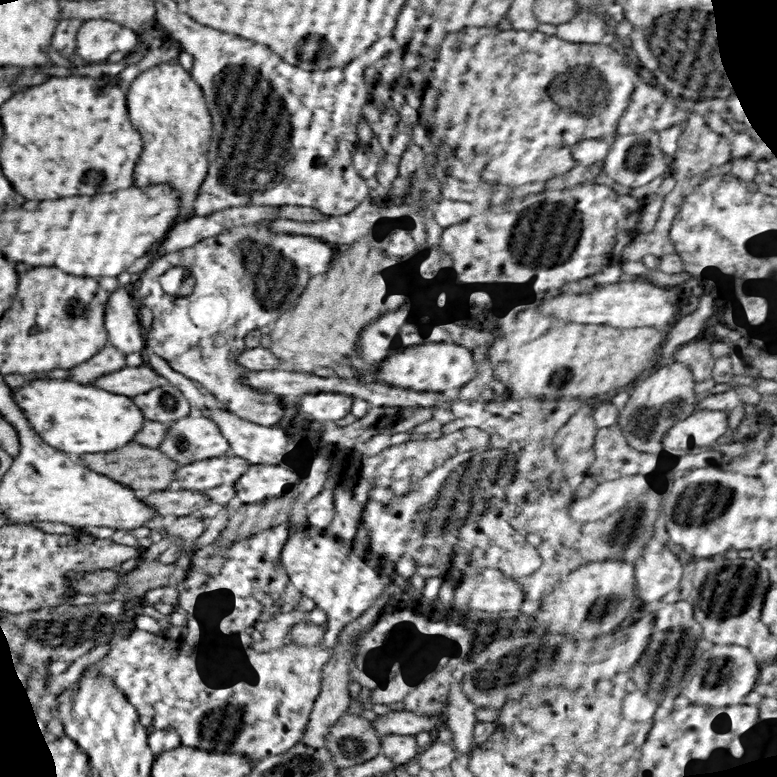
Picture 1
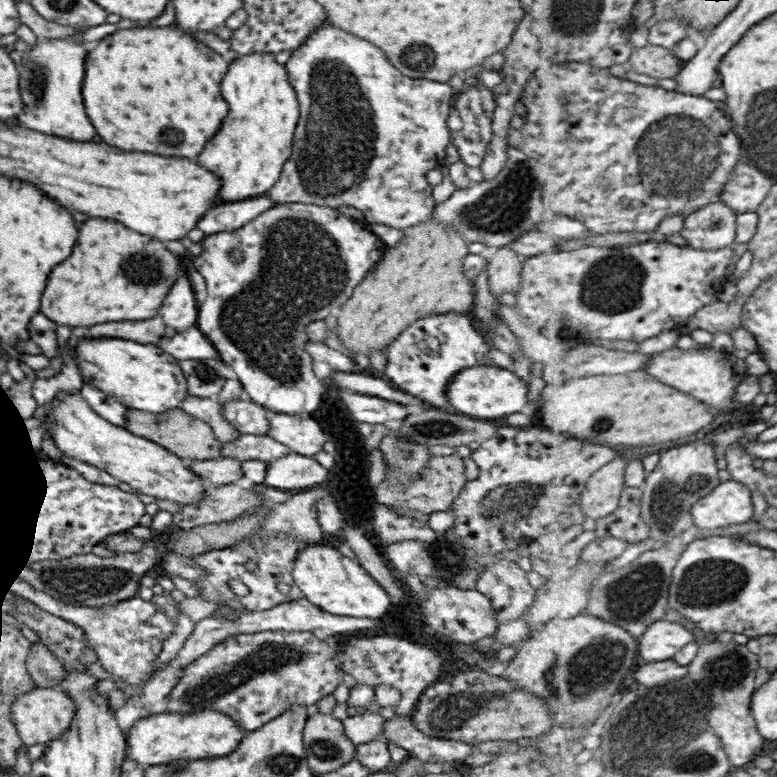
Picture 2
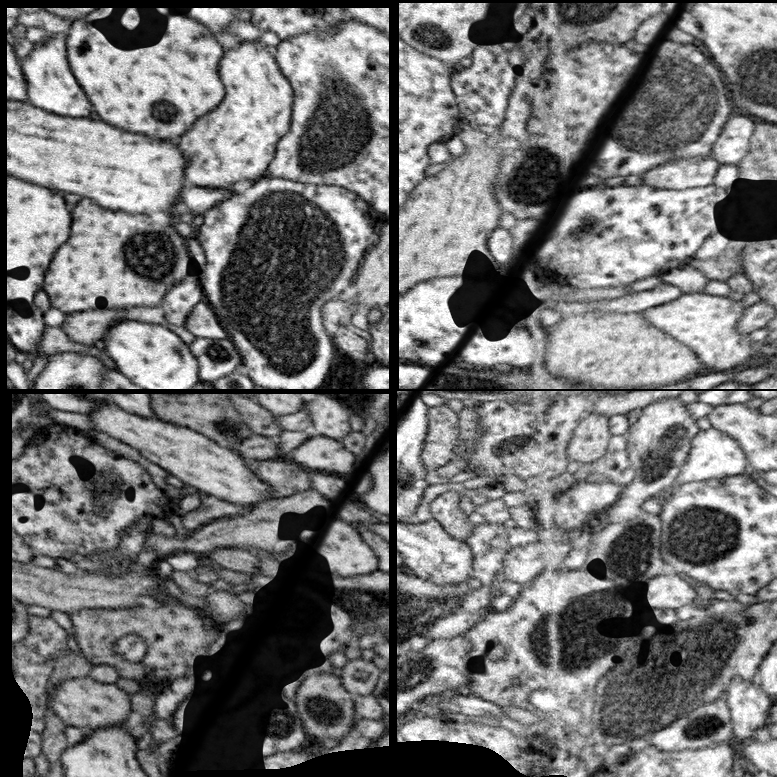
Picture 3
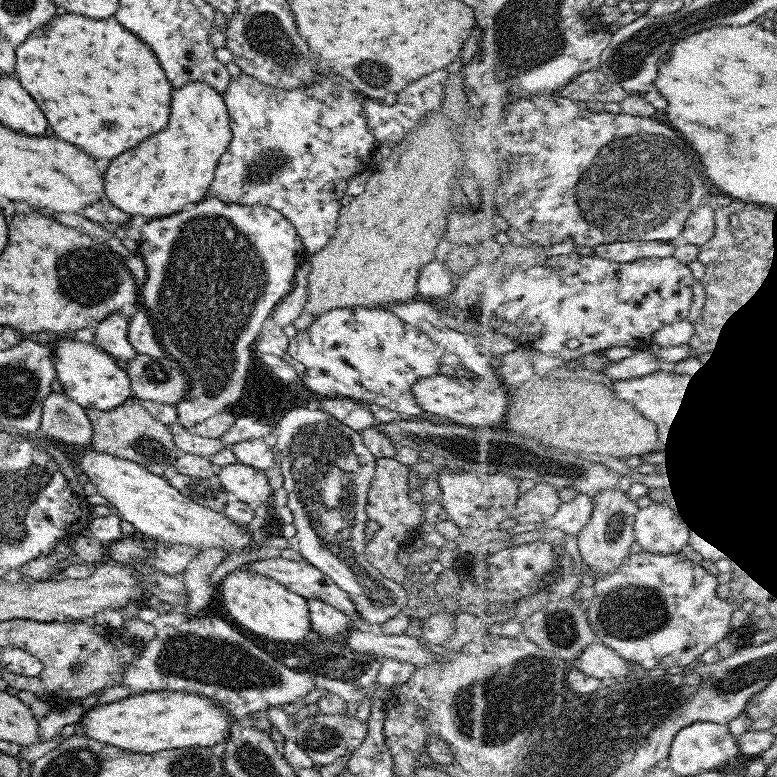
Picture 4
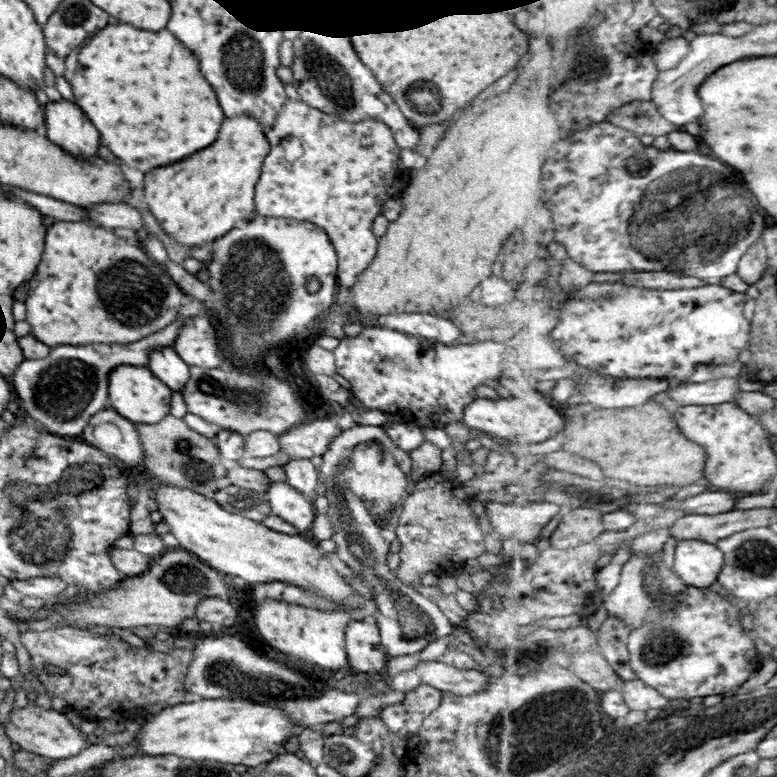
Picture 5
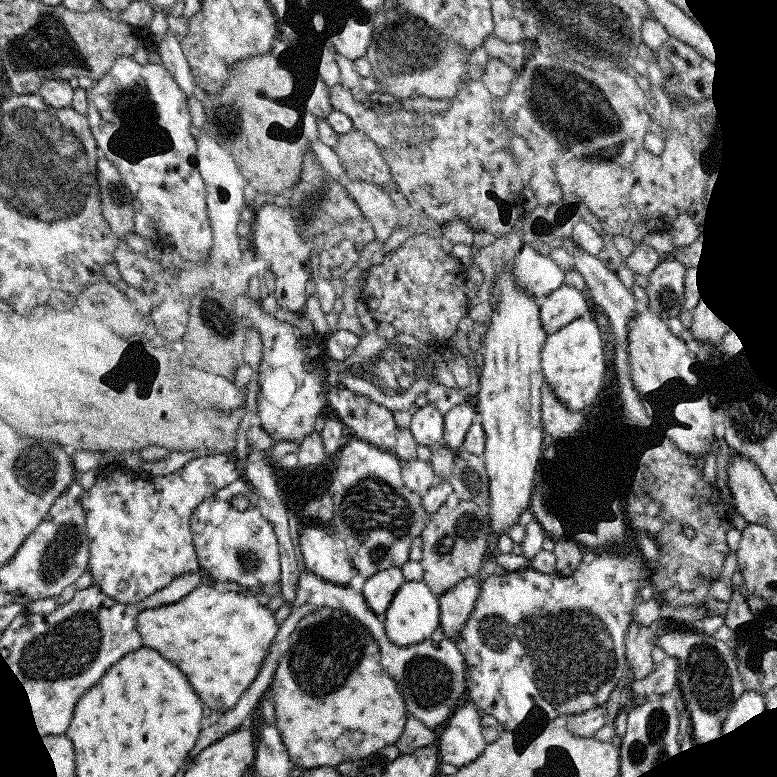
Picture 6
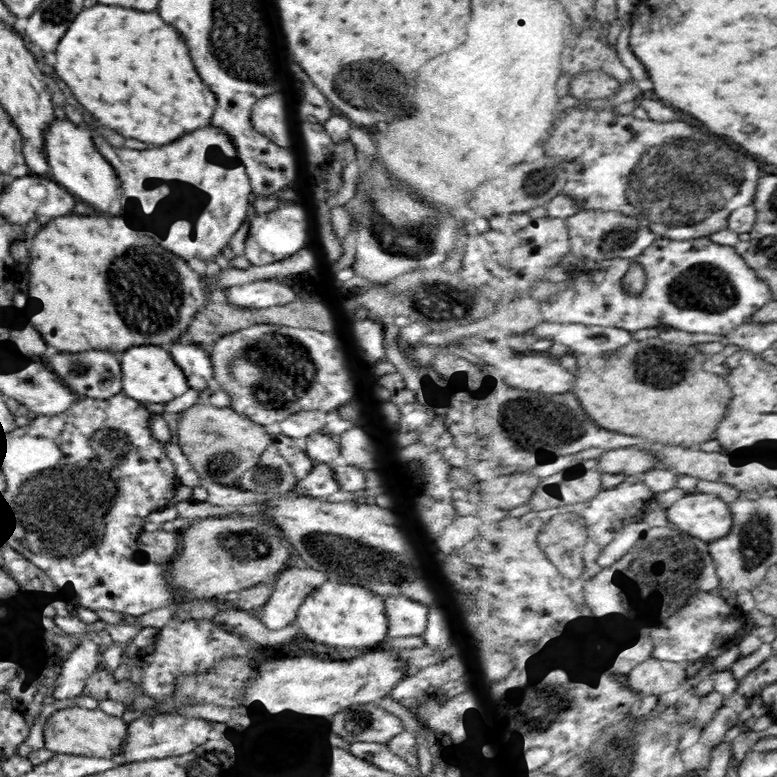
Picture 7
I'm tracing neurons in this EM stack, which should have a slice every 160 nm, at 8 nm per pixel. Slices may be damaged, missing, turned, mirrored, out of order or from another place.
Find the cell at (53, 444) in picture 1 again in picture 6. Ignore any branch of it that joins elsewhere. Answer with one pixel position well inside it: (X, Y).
(412, 618)

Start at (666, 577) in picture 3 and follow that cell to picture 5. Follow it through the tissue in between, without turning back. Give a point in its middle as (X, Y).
(640, 697)

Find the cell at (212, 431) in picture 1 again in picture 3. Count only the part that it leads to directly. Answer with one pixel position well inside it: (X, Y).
(278, 402)

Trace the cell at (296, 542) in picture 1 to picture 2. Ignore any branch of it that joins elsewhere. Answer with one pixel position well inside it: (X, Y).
(331, 582)

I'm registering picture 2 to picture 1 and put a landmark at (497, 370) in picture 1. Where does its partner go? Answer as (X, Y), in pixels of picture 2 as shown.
(533, 405)

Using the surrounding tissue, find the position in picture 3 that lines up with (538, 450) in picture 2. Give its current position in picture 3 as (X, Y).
(522, 399)

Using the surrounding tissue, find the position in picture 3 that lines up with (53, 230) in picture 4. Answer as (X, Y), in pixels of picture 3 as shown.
(113, 220)

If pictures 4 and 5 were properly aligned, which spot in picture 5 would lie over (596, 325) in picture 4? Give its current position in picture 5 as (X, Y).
(638, 352)

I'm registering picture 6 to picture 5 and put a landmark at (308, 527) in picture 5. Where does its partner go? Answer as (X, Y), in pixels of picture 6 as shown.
(468, 410)

